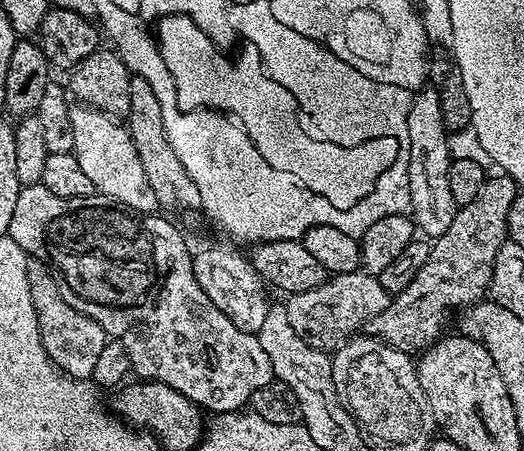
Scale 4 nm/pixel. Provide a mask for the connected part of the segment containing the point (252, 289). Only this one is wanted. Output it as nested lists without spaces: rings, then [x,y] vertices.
[[[208,246],[200,251],[197,249],[192,259],[194,276],[198,284],[202,284],[202,292],[210,296],[210,304],[214,304],[214,308],[226,312],[226,316],[230,316],[230,320],[234,320],[242,332],[259,335],[270,305],[270,299],[264,295],[266,283],[245,255],[243,258],[238,251],[231,250],[236,248],[228,246]]]

